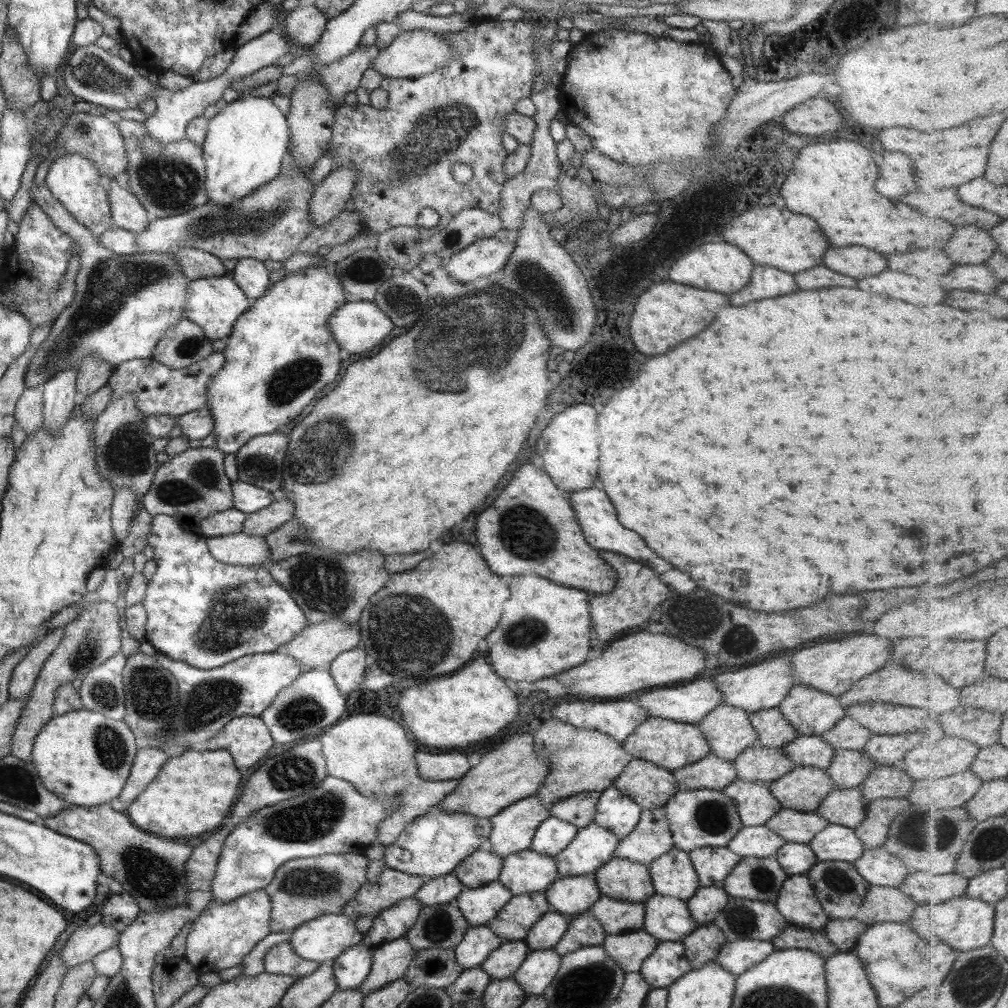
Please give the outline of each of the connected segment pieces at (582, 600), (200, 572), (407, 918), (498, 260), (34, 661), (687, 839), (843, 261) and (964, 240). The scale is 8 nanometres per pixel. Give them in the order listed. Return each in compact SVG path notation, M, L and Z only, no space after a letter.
M535 574L517 576L517 586L509 588L511 596L503 604L497 628L485 638L489 662L499 678L535 682L579 666L589 652L589 612L587 592L551 583Z
M157 514L151 519L147 545L153 549L156 570L148 581L141 605L146 613L146 641L157 653L193 668L209 670L245 655L273 652L306 628L298 604L273 580L267 566L230 566L218 562L209 555L205 539L181 528L172 515Z
M415 897L394 902L388 909L381 909L371 920L369 930L362 934L359 943L375 948L383 943L401 938L413 926L423 906Z
M477 239L447 259L446 274L466 286L487 280L504 267L513 248L514 243L508 239Z
M62 628L51 630L35 644L27 650L21 662L13 668L10 682L8 685L8 694L11 699L29 698L31 690L35 685L35 678L41 670L41 664L45 662L45 658L53 652L53 648L57 646L57 642L61 640Z
M713 789L677 791L663 806L669 824L673 847L688 853L704 846L725 847L733 835L742 828L737 809L729 797Z
M861 246L827 250L823 255L823 264L833 272L839 272L843 276L851 276L857 280L871 274L879 274L887 266L881 254Z
M958 225L955 234L947 244L947 254L959 264L983 264L1000 250L990 231L977 225Z

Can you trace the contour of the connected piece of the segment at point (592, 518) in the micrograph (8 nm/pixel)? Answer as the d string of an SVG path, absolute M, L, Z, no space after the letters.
M577 490L577 492L571 492L568 501L573 510L575 510L577 524L579 524L587 545L591 549L621 554L653 570L657 576L667 572L667 570L671 570L671 566L667 562L657 558L647 546L643 546L643 542L641 542L641 538L637 534L633 534L631 530L625 530L623 526L619 526L619 522L615 518L615 510L613 510L613 506L609 504L607 496L601 490Z

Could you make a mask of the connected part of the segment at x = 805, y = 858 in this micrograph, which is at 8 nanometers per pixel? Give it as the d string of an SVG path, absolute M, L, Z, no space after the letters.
M786 842L777 849L774 858L777 865L785 871L788 876L803 875L813 864L817 862L809 845L802 845L796 842Z

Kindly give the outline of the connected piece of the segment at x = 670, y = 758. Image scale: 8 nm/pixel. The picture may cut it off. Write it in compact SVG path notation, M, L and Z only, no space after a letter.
M646 717L620 744L633 758L651 762L668 771L693 764L709 753L709 745L697 725L673 722L661 717Z

